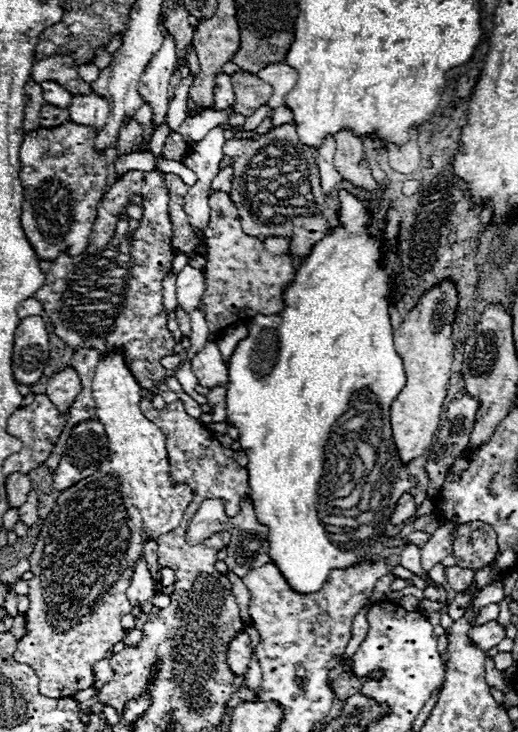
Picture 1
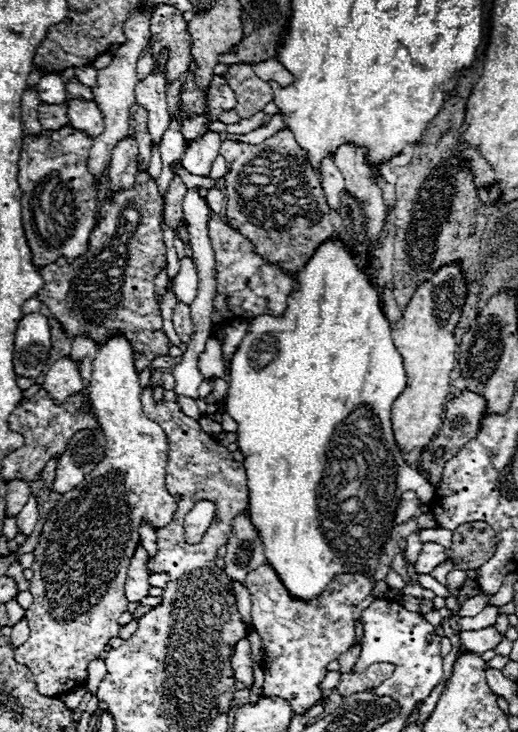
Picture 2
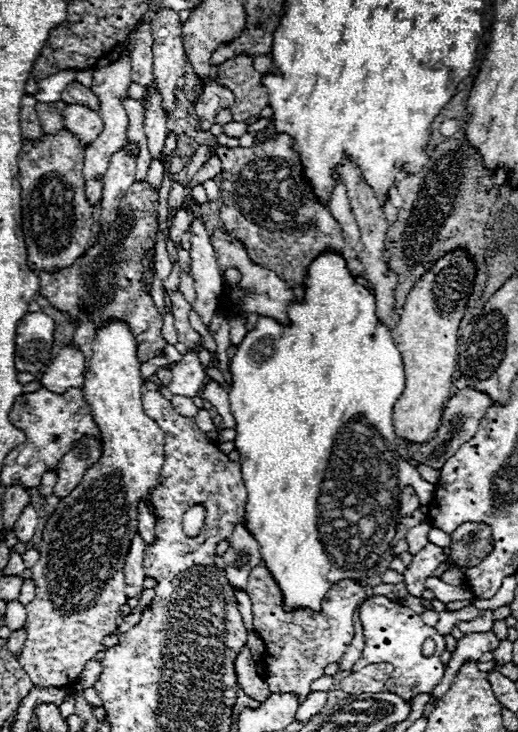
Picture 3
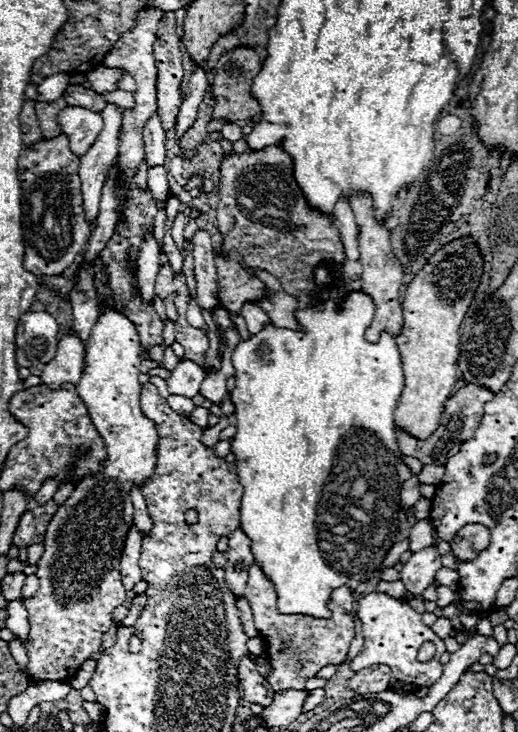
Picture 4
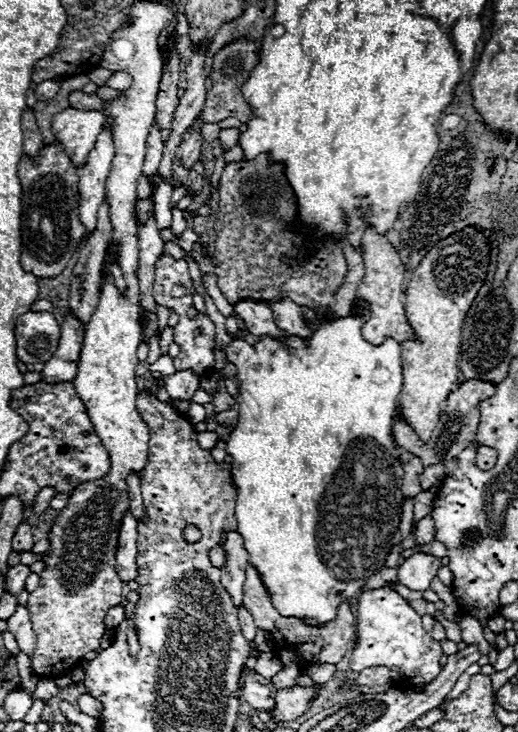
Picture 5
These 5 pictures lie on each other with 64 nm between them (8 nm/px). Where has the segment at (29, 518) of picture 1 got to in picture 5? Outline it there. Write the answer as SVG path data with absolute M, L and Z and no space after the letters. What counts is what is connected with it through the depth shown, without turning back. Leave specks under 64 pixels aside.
M22 522L12 538L12 548L16 552L30 552L30 548L34 546L34 540L32 540L32 526L28 522Z

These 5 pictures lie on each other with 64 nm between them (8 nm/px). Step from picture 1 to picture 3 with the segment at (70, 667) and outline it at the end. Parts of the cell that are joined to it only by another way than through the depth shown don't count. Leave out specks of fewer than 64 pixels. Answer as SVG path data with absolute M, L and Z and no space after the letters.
M110 322L96 332L90 370L86 372L82 390L100 428L100 436L104 440L104 454L86 472L84 480L66 498L60 500L58 508L48 518L42 532L42 542L36 548L40 552L40 560L32 566L36 598L26 604L28 638L22 646L22 652L16 656L24 670L30 674L36 688L74 686L86 662L104 650L104 636L116 632L116 618L120 616L120 608L128 602L124 592L124 562L130 552L130 544L138 532L138 502L144 500L150 514L156 516L148 500L150 490L160 484L160 472L164 466L164 432L142 410L142 378L140 362L136 356L136 340L124 322Z

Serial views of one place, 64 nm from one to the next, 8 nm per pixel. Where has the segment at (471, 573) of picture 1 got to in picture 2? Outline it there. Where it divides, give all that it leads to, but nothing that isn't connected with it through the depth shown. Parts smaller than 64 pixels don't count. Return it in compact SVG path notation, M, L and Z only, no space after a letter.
M454 568L454 570L448 572L448 584L450 584L452 588L462 588L462 584L464 584L466 580L468 580L468 576L466 576L466 572L460 570L460 568Z

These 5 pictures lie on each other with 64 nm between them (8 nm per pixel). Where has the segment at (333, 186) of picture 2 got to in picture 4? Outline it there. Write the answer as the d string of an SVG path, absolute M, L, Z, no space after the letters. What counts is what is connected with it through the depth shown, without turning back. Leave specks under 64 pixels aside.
M344 196L338 198L336 206L334 206L334 220L338 222L340 228L340 238L344 242L344 250L346 250L346 258L350 260L358 260L358 224L354 220L354 214L350 210L350 204Z

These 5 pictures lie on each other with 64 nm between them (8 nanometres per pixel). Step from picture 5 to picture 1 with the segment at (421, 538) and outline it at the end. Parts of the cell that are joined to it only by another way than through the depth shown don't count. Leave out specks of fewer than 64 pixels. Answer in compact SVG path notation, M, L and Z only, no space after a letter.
M406 544L406 546L404 546L404 550L402 550L402 554L400 554L400 564L414 574L418 574L421 578L424 578L427 574L426 570L420 568L420 566L422 566L422 564L420 564L420 550L418 550L414 544Z

